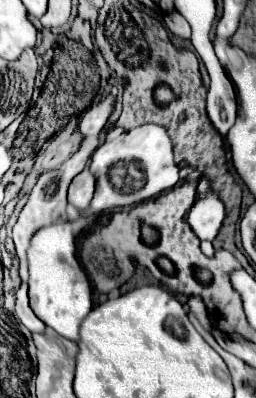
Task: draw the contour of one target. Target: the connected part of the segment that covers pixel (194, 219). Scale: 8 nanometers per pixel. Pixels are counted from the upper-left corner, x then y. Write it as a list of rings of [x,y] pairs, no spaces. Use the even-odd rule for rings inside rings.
[[[202,179],[196,189],[196,201],[188,211],[188,225],[200,241],[214,241],[224,217],[226,209],[222,199],[212,191],[208,179]]]

